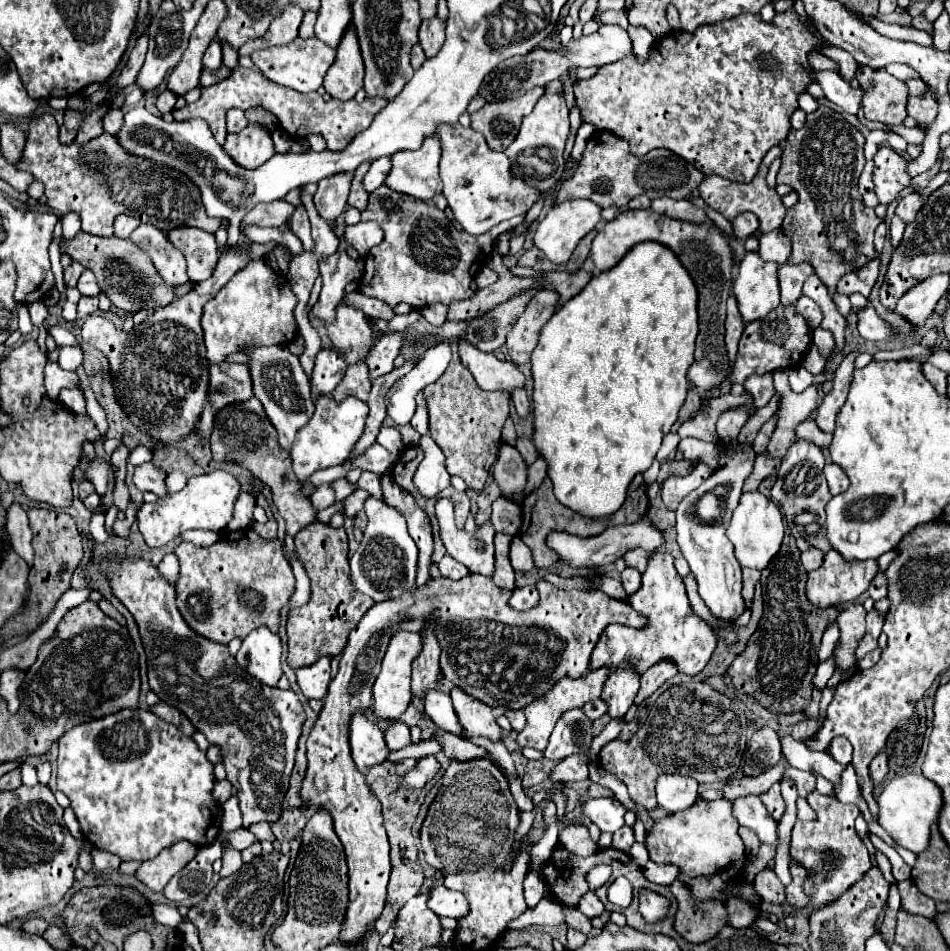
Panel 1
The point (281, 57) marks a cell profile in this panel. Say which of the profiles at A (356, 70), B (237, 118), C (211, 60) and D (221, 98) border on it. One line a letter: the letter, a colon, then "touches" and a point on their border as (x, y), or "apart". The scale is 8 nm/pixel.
A: touches (329, 66)
B: apart
C: apart
D: touches (285, 86)

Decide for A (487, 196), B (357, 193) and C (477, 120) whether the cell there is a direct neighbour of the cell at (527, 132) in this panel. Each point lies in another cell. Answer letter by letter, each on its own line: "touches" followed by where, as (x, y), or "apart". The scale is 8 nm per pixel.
A: touches (519, 178)
B: apart
C: touches (525, 116)

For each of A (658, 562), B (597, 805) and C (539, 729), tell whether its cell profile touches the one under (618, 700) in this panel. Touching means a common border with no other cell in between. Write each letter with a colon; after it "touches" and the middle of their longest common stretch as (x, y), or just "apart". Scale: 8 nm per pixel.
A: touches (631, 661)
B: apart
C: touches (604, 684)

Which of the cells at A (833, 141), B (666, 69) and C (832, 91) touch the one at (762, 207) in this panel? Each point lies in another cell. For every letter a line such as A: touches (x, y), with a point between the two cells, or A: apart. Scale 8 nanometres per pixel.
A: touches (784, 219)
B: touches (752, 177)
C: apart

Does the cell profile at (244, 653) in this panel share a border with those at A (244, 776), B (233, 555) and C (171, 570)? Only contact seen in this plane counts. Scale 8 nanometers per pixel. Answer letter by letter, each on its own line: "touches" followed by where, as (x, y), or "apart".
A: touches (251, 674)
B: touches (257, 628)
C: apart

